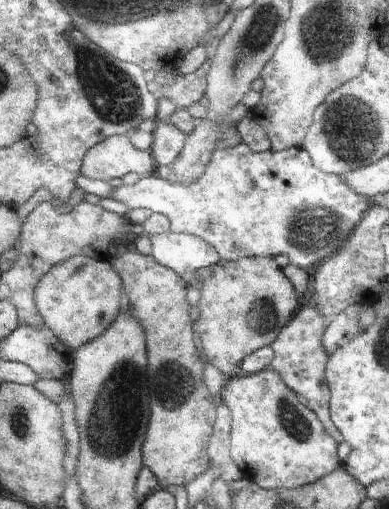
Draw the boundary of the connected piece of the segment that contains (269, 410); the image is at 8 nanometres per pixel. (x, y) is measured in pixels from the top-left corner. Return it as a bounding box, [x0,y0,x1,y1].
[220,368,342,489]

